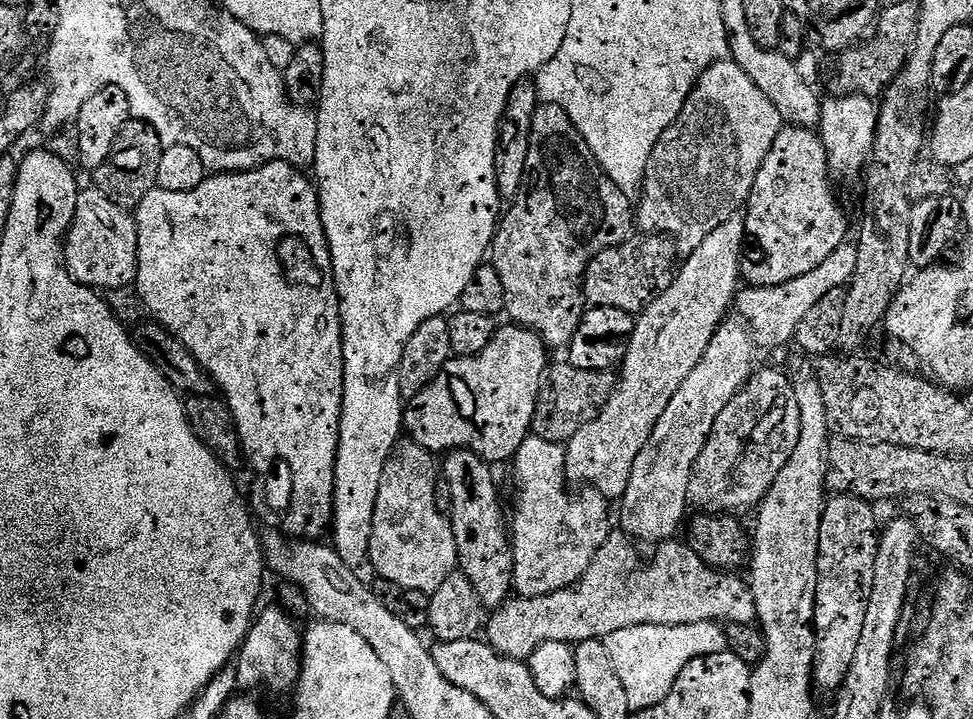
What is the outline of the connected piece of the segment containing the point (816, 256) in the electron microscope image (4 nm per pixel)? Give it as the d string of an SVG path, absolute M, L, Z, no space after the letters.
M785 127L763 162L758 178L755 179L754 188L751 190L751 198L746 205L744 217L747 237L751 243L756 242L765 256L759 260L752 255L744 258L741 263L743 279L748 280L748 277L756 276L759 279L757 281L762 284L773 282L776 285L785 285L794 278L818 270L827 258L847 243L848 220L834 196L830 186L831 178L828 155L819 135L807 128Z

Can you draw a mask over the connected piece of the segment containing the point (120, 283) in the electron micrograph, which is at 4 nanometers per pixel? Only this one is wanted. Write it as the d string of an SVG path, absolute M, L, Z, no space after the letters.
M98 190L81 191L77 195L74 218L68 227L68 239L64 241L64 266L83 288L109 294L135 285L140 265L138 234L135 219L124 211L121 205Z

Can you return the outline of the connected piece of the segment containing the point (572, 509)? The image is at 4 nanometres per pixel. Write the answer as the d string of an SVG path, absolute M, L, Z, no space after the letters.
M530 434L517 450L512 462L516 488L516 514L513 520L512 517L510 520L512 557L515 560L512 583L513 591L519 599L546 597L552 593L561 593L575 585L593 564L594 558L602 550L603 543L614 530L614 524L609 521L611 505L603 493L589 487L583 489L584 492L578 496L571 497L566 492L566 453L567 449L563 445L546 442L545 439Z

